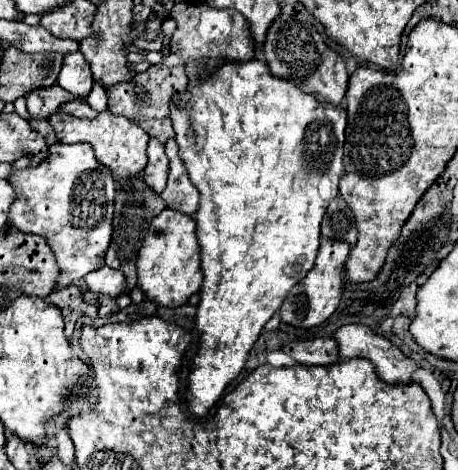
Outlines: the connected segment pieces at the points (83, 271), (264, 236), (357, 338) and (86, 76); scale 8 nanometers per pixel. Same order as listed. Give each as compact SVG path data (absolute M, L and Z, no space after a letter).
M57 142L49 148L49 156L37 166L33 166L31 160L33 158L19 158L7 178L17 190L9 220L21 232L47 238L61 270L55 288L69 286L101 266L111 242L115 198L113 174L107 166L99 164L91 144Z
M257 58L249 62L225 62L221 60L219 66L213 70L207 68L203 62L187 62L185 72L189 76L189 86L181 94L179 102L171 104L171 120L173 120L173 130L177 134L177 144L179 144L179 156L187 168L187 176L193 182L193 186L201 192L199 208L195 214L197 220L197 240L199 246L203 248L203 260L201 260L201 270L203 270L203 286L201 286L201 302L197 308L197 330L201 332L201 348L199 354L193 360L191 374L189 374L189 410L195 416L205 416L207 410L221 398L223 390L239 376L243 370L249 350L255 344L257 336L261 334L265 322L279 310L283 304L283 298L289 294L289 290L305 278L305 274L313 268L315 256L319 250L319 226L323 220L323 214L329 206L329 202L339 194L339 180L345 174L343 166L343 146L345 146L345 126L347 126L347 112L343 106L331 106L329 102L319 102L315 96L305 94L295 82L283 80L279 76L269 74L269 66Z
M365 324L341 326L333 338L339 346L339 360L357 356L367 358L375 364L379 378L385 382L411 382L411 374L417 370L417 364L411 358Z
M73 52L65 56L57 84L67 92L71 92L73 96L87 96L91 92L93 78L87 60L83 58L81 52Z

